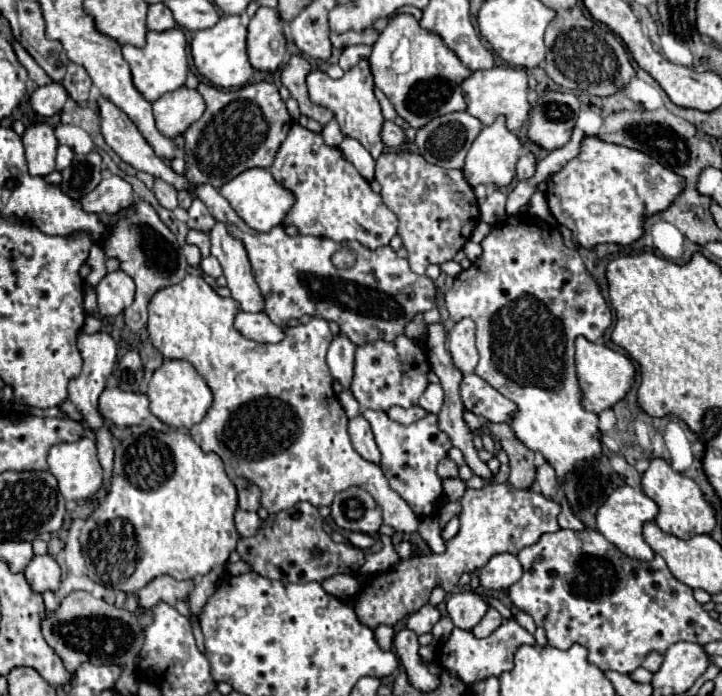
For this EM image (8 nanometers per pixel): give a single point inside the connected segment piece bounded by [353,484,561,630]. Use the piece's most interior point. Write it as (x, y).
(493, 520)

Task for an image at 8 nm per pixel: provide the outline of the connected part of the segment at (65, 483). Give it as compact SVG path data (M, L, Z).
M87 436L71 444L53 446L47 454L47 464L59 482L61 494L69 502L93 496L103 484L97 448Z

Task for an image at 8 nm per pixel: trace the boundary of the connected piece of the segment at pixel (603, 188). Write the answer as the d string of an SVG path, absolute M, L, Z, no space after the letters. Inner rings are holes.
M583 138L579 156L565 164L547 182L547 202L555 220L573 232L573 242L583 248L597 244L631 244L643 236L643 218L671 206L683 190L683 178L663 168L639 150Z

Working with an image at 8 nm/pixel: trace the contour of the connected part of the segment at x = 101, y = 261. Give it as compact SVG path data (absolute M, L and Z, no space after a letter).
M93 246L93 248L91 248L91 254L89 254L89 258L87 258L87 264L89 264L93 270L91 270L91 274L87 276L85 282L87 282L91 288L95 288L97 282L101 282L101 278L107 274L107 272L105 272L105 256L103 256L103 252L101 252L99 246Z

